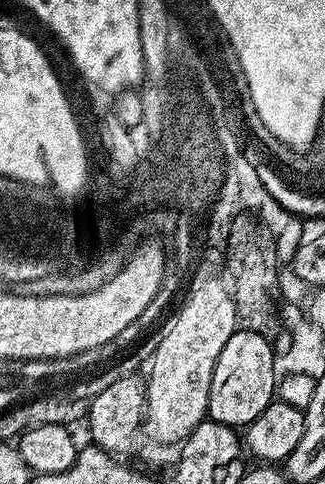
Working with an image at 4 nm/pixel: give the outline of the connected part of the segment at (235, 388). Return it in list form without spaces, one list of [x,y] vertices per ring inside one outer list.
[[[238,329],[222,345],[218,361],[214,365],[214,377],[210,381],[207,418],[214,423],[237,429],[247,428],[278,395],[276,355],[272,352],[273,340],[257,331]]]

